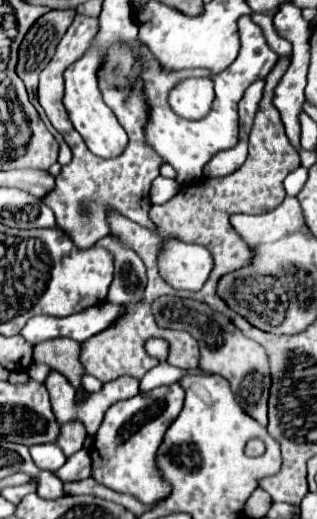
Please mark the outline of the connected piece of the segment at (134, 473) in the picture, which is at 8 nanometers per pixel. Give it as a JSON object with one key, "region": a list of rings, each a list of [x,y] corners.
{"region":[[[160,386],[148,394],[136,394],[130,400],[114,404],[110,408],[110,412],[106,412],[106,418],[96,432],[96,440],[92,446],[92,462],[94,462],[92,478],[116,492],[132,494],[140,502],[158,502],[158,500],[166,498],[170,494],[170,484],[164,480],[162,472],[156,466],[156,452],[164,440],[168,426],[178,418],[182,404],[184,404],[184,398],[182,398],[180,386]]]}

